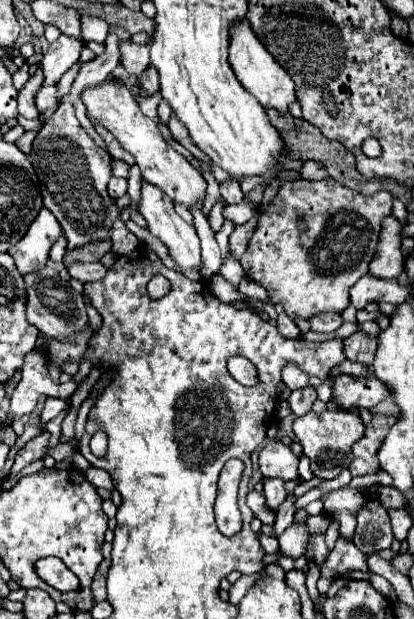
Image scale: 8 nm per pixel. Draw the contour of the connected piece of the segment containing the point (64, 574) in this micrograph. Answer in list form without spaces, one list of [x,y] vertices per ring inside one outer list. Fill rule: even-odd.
[[[43,558],[39,562],[35,562],[37,574],[53,588],[57,588],[59,592],[68,592],[75,590],[79,586],[79,580],[61,558]]]

